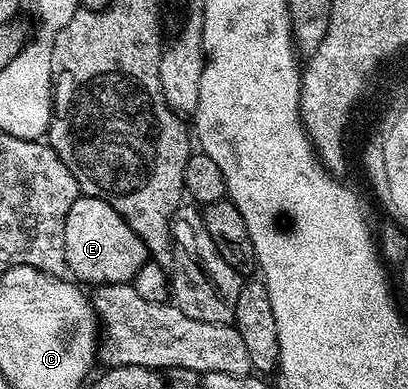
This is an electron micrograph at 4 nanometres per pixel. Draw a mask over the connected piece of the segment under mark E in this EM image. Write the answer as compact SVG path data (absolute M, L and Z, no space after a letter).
M80 194L65 217L65 257L67 270L80 284L131 283L141 265L149 262L147 246L105 201Z

